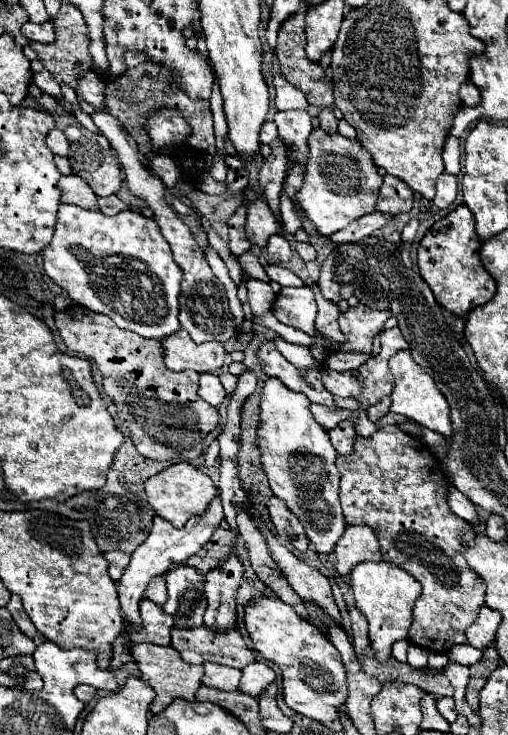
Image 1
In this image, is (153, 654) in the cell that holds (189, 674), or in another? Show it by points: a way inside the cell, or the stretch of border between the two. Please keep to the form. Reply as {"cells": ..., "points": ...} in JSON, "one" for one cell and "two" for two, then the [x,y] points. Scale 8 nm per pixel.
{"cells":"one","points":[[171,670]]}

